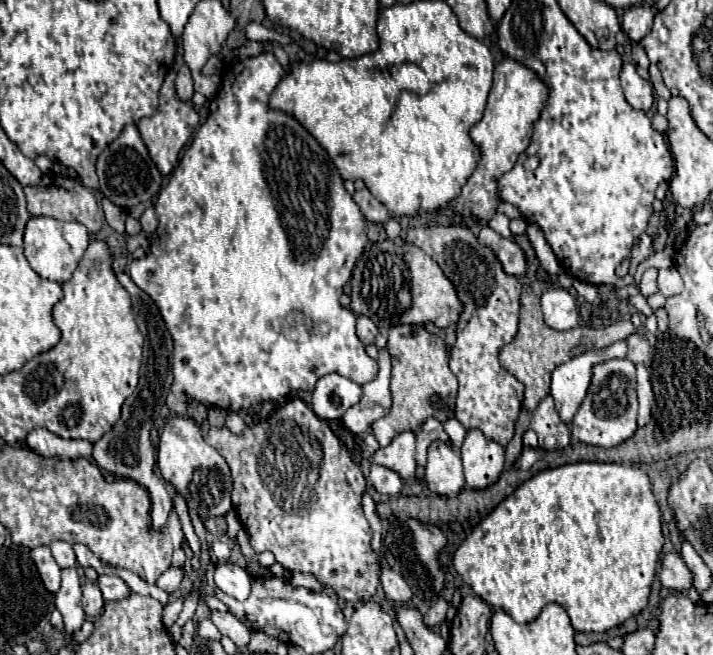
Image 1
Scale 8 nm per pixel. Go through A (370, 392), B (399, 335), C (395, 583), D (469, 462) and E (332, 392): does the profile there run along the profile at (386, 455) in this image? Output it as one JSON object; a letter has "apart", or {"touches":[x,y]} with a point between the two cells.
{"A":"apart","B":{"touches":[396,435]},"C":"apart","D":"apart","E":"apart"}

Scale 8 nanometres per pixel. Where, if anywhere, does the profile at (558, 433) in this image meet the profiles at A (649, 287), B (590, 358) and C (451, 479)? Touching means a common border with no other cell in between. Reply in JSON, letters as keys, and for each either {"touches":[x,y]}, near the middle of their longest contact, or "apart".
{"A":"apart","B":{"touches":[557,411]},"C":"apart"}

